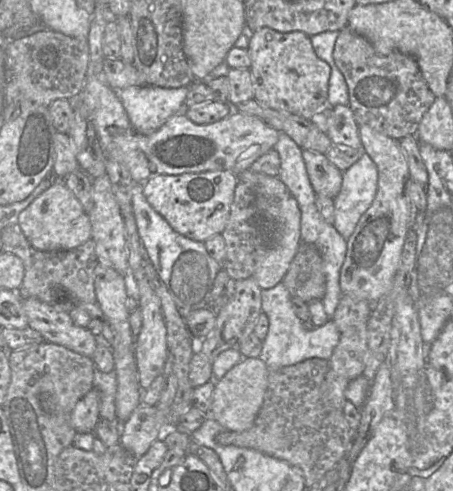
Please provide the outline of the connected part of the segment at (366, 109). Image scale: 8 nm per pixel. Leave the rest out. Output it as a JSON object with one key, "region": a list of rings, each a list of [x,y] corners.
{"region":[[[345,27],[338,32],[333,60],[348,87],[348,106],[356,123],[368,125],[394,139],[417,137],[420,121],[436,96],[422,77],[415,59],[398,52],[379,55],[365,37],[350,28]]]}

